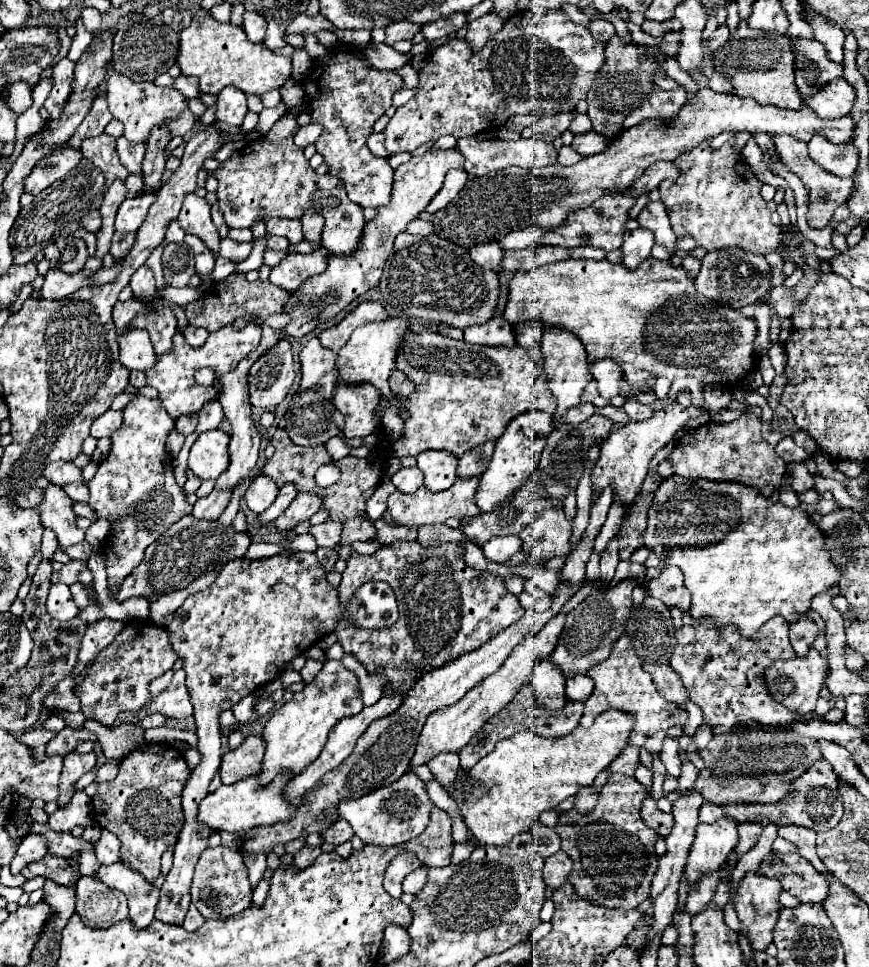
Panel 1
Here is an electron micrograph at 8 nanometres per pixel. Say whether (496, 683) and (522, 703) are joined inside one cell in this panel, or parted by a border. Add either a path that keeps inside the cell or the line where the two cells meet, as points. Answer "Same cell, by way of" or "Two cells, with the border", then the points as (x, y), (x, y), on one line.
Two cells, with the border (459, 753), (474, 738), (474, 735), (481, 731), (482, 727), (494, 715), (498, 714), (498, 711), (501, 711), (512, 701), (520, 687), (531, 682)

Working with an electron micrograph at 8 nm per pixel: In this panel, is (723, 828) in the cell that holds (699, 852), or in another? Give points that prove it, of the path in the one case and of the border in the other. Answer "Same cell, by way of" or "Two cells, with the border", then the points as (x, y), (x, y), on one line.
Same cell, by way of (711, 839)

